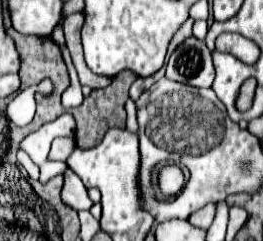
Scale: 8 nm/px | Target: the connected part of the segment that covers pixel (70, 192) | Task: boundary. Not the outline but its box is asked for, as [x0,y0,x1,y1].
[62,168,92,211]

